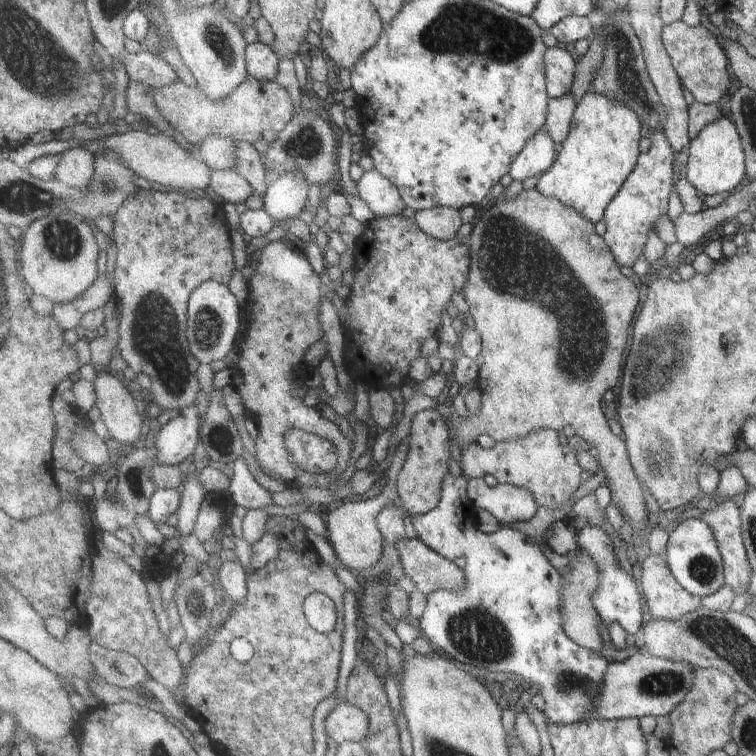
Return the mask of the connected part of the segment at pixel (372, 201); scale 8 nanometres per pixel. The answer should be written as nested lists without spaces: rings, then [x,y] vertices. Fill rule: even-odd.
[[[377,169],[365,171],[363,178],[356,183],[356,186],[360,197],[369,204],[376,216],[389,217],[400,215],[405,210],[405,201],[395,183],[391,182],[391,179],[388,179],[386,176],[383,176]]]

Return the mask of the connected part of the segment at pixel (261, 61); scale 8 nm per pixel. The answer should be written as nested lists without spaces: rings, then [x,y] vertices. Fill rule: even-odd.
[[[260,42],[250,43],[246,52],[246,63],[250,77],[261,82],[276,82],[280,59],[276,50]]]

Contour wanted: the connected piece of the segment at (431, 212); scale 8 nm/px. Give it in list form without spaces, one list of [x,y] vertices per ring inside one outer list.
[[[446,206],[423,209],[416,213],[414,219],[428,235],[440,241],[454,239],[463,224],[459,209]]]

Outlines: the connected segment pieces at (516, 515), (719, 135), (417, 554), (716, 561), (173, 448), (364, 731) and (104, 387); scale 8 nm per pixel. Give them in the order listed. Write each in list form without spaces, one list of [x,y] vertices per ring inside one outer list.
[[[483,478],[467,480],[467,497],[477,508],[490,512],[502,527],[527,522],[539,510],[535,497],[526,488],[501,483],[491,487]]]
[[[721,116],[715,122],[704,125],[688,147],[685,164],[686,181],[703,196],[725,195],[746,177],[744,154],[734,124]]]
[[[406,537],[397,546],[406,576],[423,594],[440,590],[457,593],[466,588],[468,582],[464,569],[460,570],[452,560],[429,548],[417,537]]]
[[[683,519],[668,534],[665,552],[667,566],[674,578],[688,592],[698,596],[700,599],[714,592],[723,586],[723,575],[721,572],[721,553],[715,540],[715,534],[701,519]]]
[[[193,406],[173,414],[171,420],[156,435],[159,465],[177,466],[185,458],[193,456],[199,444],[203,418]]]
[[[347,701],[339,703],[325,719],[325,732],[338,744],[343,741],[361,743],[370,733],[369,715]]]
[[[107,368],[98,369],[92,381],[96,388],[96,407],[109,430],[111,438],[122,446],[135,446],[143,432],[143,414],[137,411],[137,401],[126,386],[126,381]]]

